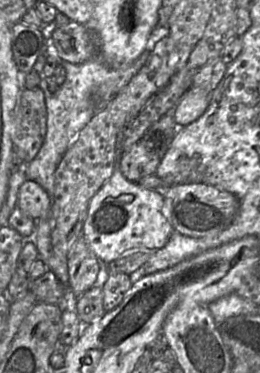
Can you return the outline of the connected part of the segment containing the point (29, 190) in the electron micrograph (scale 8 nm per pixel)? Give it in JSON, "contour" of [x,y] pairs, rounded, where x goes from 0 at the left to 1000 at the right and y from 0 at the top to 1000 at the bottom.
{"contour":[[[100,483],[73,507],[65,552],[127,587],[181,584],[200,531],[138,485]]]}

